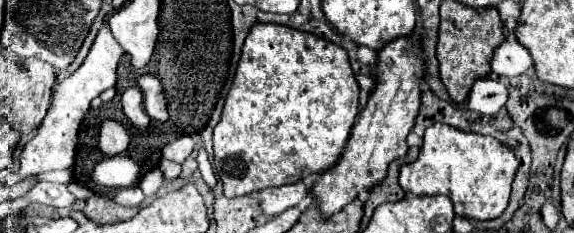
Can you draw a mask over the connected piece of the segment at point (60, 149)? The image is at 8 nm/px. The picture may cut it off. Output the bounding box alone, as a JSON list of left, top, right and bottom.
[18,27,123,179]

